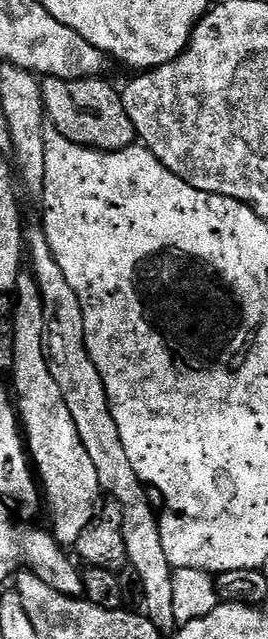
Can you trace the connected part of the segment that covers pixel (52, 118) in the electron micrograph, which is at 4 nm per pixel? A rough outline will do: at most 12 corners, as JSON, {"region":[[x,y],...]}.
{"region":[[103,78],[41,81],[71,145],[119,152],[136,133]]}

